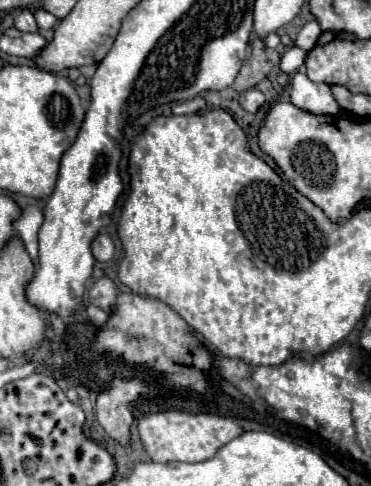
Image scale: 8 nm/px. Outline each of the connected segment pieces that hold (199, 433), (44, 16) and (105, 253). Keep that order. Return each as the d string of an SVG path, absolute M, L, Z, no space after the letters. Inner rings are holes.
M162 410L148 412L136 420L136 428L144 446L144 452L152 462L204 462L210 460L224 444L244 432L238 418L220 416L212 412L184 412L184 410Z
M38 10L36 14L36 22L38 22L38 26L42 28L42 30L46 30L46 28L54 28L54 24L56 24L56 16L52 16L50 12L44 12L44 10Z
M100 232L94 240L92 240L92 256L98 262L108 262L114 256L114 242L110 240L110 236L106 232Z

